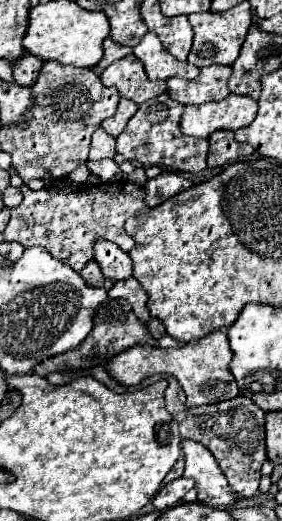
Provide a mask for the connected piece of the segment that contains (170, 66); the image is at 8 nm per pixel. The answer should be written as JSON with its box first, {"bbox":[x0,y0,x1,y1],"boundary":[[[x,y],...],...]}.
{"bbox":[134,34,200,80],"boundary":[[[146,34],[138,46],[134,46],[134,56],[144,64],[150,80],[168,80],[168,78],[196,78],[200,68],[176,60],[158,40],[156,34]]]}

